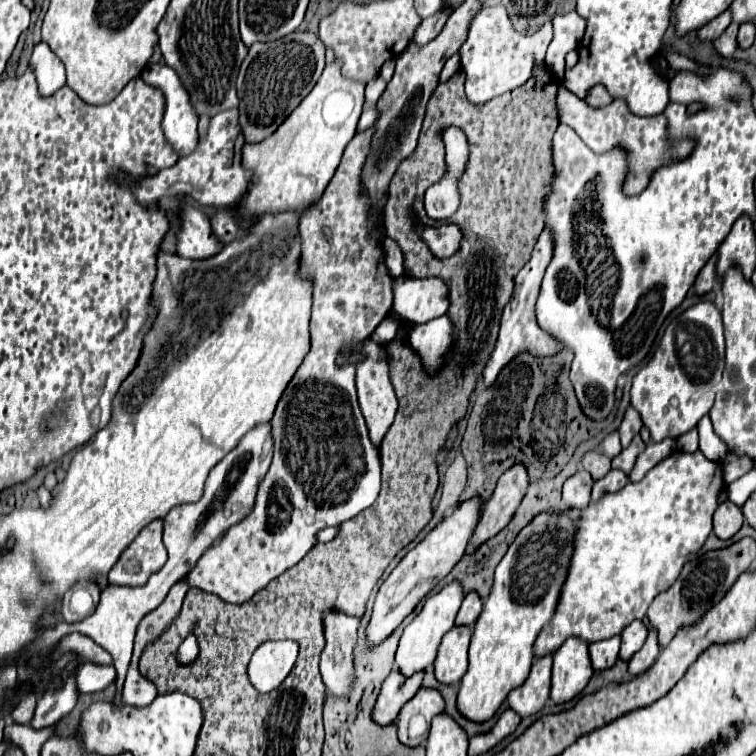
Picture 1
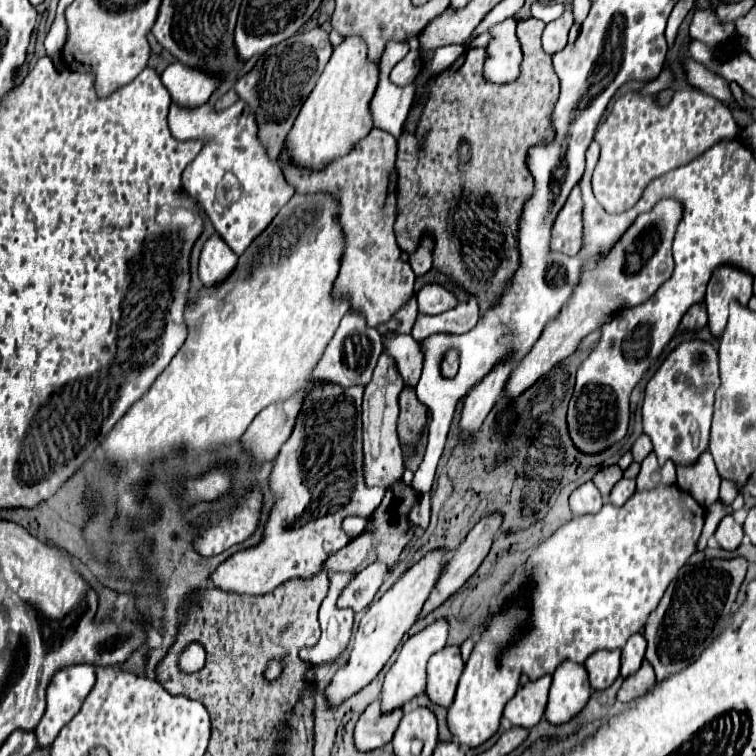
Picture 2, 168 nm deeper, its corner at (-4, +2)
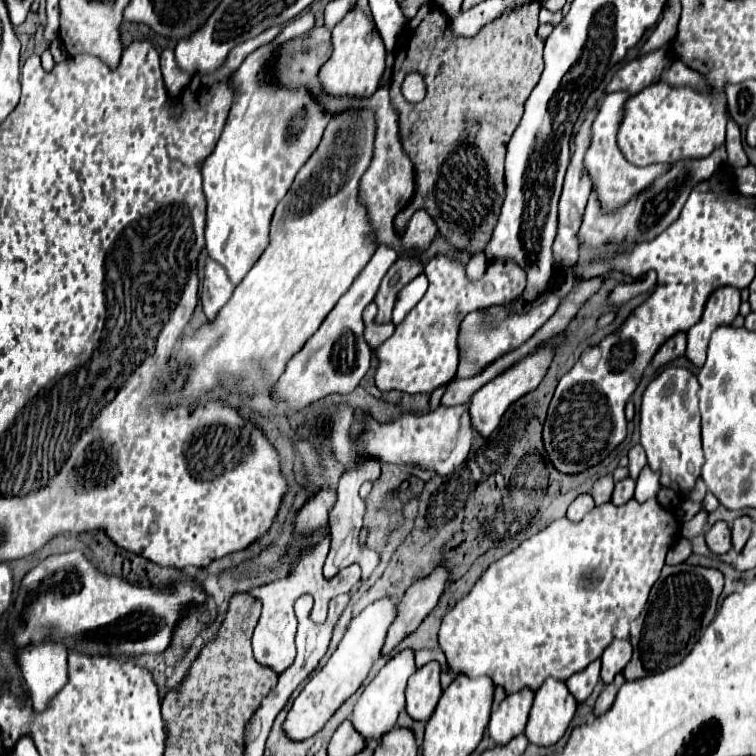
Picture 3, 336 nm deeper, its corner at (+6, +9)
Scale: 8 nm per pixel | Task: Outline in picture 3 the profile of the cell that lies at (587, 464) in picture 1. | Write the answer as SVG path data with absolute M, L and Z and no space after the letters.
M603 476L603 478L599 478L599 480L595 482L591 496L593 496L593 500L595 500L597 506L607 504L607 502L611 500L613 486L615 486L615 484L613 484L613 476Z

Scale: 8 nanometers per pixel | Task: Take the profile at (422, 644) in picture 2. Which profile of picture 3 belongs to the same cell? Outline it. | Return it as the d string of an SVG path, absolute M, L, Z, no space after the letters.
M403 650L401 654L397 654L395 658L391 658L381 672L367 684L367 688L363 690L361 698L357 700L353 714L351 714L351 722L353 728L365 738L365 744L379 744L381 738L393 730L393 726L397 724L397 716L399 712L405 708L405 688L407 688L407 680L409 676L415 672L415 660L413 660L413 652L411 650Z

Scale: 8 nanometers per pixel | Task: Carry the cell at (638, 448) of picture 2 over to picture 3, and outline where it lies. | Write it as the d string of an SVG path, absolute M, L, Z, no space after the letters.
M637 444L635 448L631 448L629 452L629 476L633 480L639 478L639 472L643 470L643 466L647 464L647 458L645 458L645 450Z

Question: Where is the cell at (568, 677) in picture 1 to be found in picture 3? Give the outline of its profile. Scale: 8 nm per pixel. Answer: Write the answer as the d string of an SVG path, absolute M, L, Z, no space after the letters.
M547 678L535 692L525 736L535 746L557 744L569 728L577 702L569 694L565 682Z

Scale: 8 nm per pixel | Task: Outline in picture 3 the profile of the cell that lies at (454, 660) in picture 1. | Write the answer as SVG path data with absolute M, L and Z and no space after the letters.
M429 662L409 678L405 690L405 700L407 700L405 710L413 720L427 722L431 718L441 698L439 674L441 674L441 666L437 662Z

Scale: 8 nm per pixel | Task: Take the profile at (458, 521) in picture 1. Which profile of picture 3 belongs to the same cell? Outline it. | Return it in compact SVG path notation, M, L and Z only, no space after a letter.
M391 598L377 600L375 604L367 606L357 618L351 620L341 644L333 652L333 656L327 660L327 664L307 682L307 686L301 690L301 694L295 698L285 722L283 722L283 732L289 736L293 742L307 740L309 736L315 736L327 722L329 718L341 708L341 704L357 692L357 688L363 684L367 678L373 662L379 658L383 642L385 642L385 632L389 628L389 622L395 618L397 604L391 602Z

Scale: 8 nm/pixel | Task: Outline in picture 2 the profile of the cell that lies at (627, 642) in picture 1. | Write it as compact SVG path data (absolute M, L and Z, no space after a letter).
M641 633L631 635L631 639L627 639L625 647L623 647L623 655L621 655L621 675L627 677L631 673L635 673L645 657L645 645L647 641L643 639Z

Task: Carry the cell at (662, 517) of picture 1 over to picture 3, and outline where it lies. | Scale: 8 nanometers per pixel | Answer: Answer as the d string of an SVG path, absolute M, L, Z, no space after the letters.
M655 498L647 500L645 504L639 504L637 500L629 500L627 504L623 506L615 506L615 504L603 504L601 508L593 508L581 522L571 522L567 518L561 518L561 520L555 520L551 522L545 530L541 530L539 534L531 536L529 540L525 540L521 546L517 546L513 552L505 554L503 558L499 558L497 562L493 562L485 572L483 576L479 578L479 582L471 588L471 592L467 596L463 596L453 610L449 610L445 616L443 616L443 622L441 622L441 628L439 628L439 648L445 652L445 658L447 658L447 670L453 674L453 676L459 676L459 674L465 674L469 678L475 678L475 676L489 676L493 680L493 686L501 686L505 690L505 694L515 694L523 688L531 688L535 692L535 688L541 688L541 684L551 676L555 680L561 680L561 682L567 682L569 676L581 672L583 668L587 668L593 660L601 658L603 650L613 642L613 640L623 640L629 636L629 626L631 622L641 614L645 602L647 602L647 596L649 596L649 590L651 586L657 582L659 574L661 574L661 568L665 564L665 554L667 550L673 546L675 538L679 534L679 522L675 518L675 514L671 510L663 510Z

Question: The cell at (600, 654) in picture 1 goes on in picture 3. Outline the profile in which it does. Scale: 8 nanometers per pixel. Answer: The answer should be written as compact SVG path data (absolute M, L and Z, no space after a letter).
M595 660L593 664L589 664L589 668L585 668L583 672L577 672L575 676L569 678L567 688L579 704L589 698L595 684L599 682L599 670L601 670L601 660Z

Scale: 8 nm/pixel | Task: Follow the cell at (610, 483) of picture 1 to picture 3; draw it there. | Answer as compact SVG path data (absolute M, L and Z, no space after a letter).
M625 478L621 482L615 484L615 490L613 490L613 504L619 506L619 504L625 504L633 498L633 492L635 492L635 482L631 478Z

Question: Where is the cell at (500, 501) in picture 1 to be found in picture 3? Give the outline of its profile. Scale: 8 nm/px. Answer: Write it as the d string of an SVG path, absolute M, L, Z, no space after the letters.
M439 566L429 578L417 580L413 586L407 588L405 596L399 600L397 616L387 630L387 638L381 654L389 654L405 636L417 630L423 618L437 606L437 600L443 594L447 580L449 580L447 568Z

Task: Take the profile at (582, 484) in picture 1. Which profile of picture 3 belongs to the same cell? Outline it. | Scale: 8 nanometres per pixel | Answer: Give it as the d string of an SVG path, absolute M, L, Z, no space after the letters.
M583 494L583 496L579 496L579 498L569 506L567 518L569 518L571 522L579 522L587 512L591 512L593 506L595 506L595 504L593 504L593 498L591 498L589 494Z

